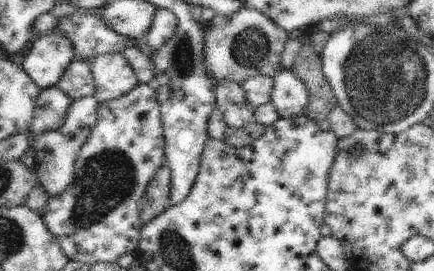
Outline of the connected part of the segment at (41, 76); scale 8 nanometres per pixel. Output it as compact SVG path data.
M51 31L32 43L21 65L34 84L40 90L46 90L60 82L74 55L70 40Z

